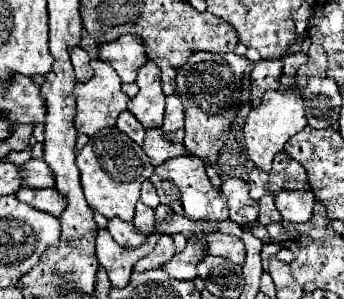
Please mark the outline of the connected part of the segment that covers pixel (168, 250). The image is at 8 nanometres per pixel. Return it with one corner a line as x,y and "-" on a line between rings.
162,235
160,241
158,241
158,245
156,245
156,249
150,255
146,255
146,257
142,257
138,261
136,267
134,267
134,271
142,273
142,271
148,271
148,269
158,269
164,263
168,263
174,255
176,255
176,247
174,247
172,237
170,235

